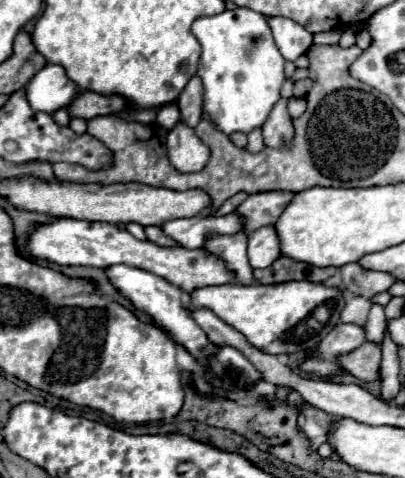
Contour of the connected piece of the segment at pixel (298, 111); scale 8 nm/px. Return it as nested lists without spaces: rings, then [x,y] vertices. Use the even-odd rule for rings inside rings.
[[[291,98],[288,103],[288,112],[291,117],[298,118],[306,110],[305,98]]]

